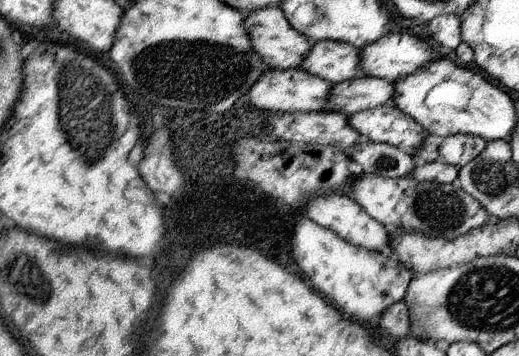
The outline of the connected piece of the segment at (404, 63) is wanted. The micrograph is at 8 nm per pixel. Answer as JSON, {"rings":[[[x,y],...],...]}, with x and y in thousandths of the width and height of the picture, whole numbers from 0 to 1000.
{"rings":[[[780,90],[750,93],[726,112],[726,121],[711,124],[696,140],[696,160],[699,160],[696,208],[757,230],[819,194],[819,185],[842,171],[844,163],[855,163],[848,146],[838,140],[832,118],[823,121]]]}

